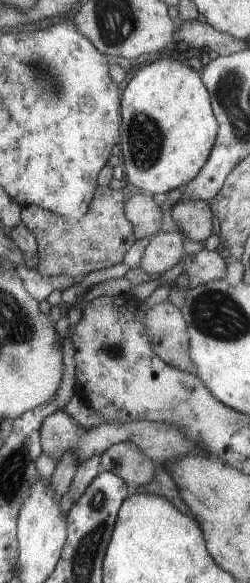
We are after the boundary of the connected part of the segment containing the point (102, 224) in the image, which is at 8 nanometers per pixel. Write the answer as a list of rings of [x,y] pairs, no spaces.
[[[111,187],[97,188],[95,198],[88,211],[80,219],[69,220],[38,206],[25,205],[21,211],[21,222],[36,236],[38,265],[41,276],[71,275],[82,278],[92,270],[109,268],[120,264],[125,253],[136,241],[133,225],[124,213],[125,196]]]

